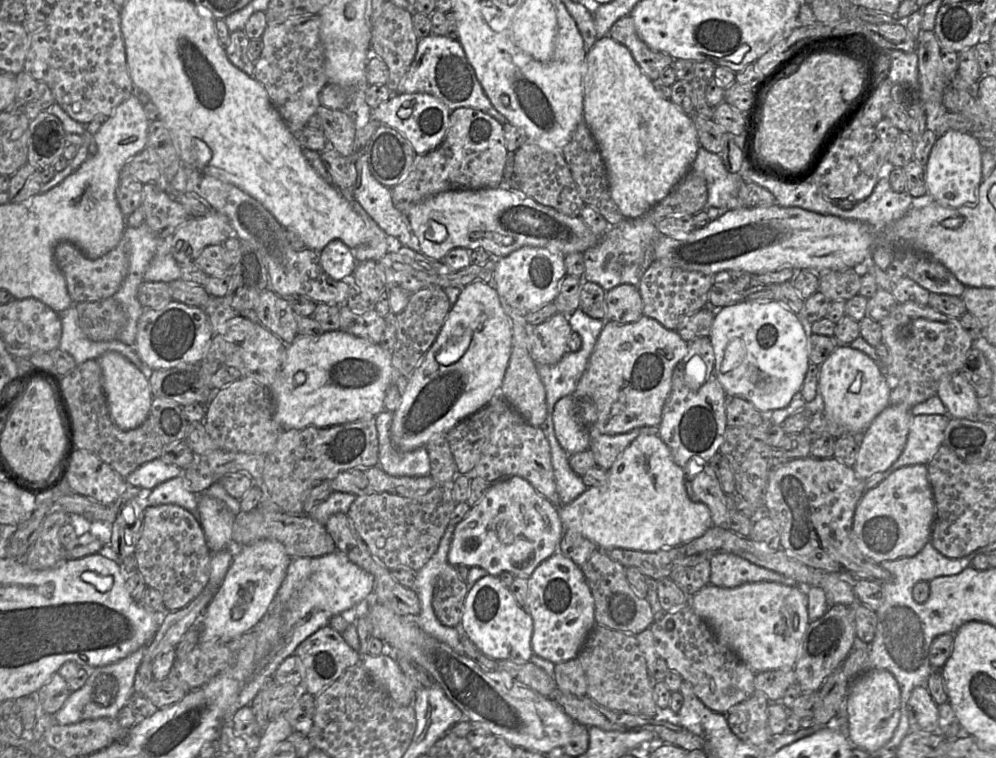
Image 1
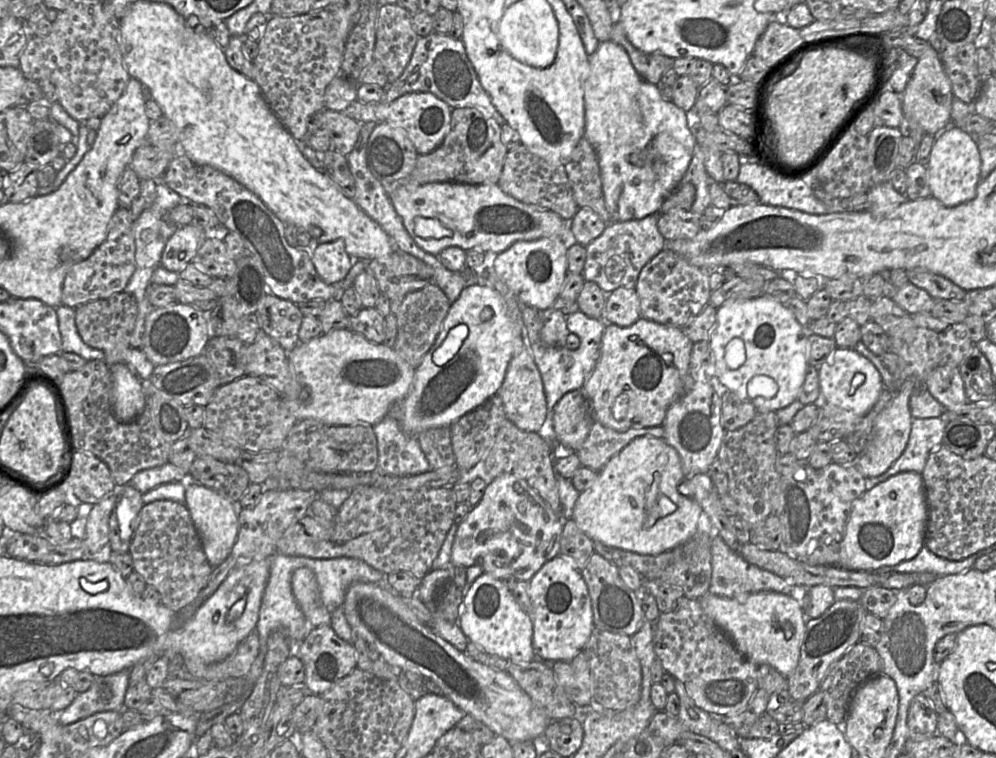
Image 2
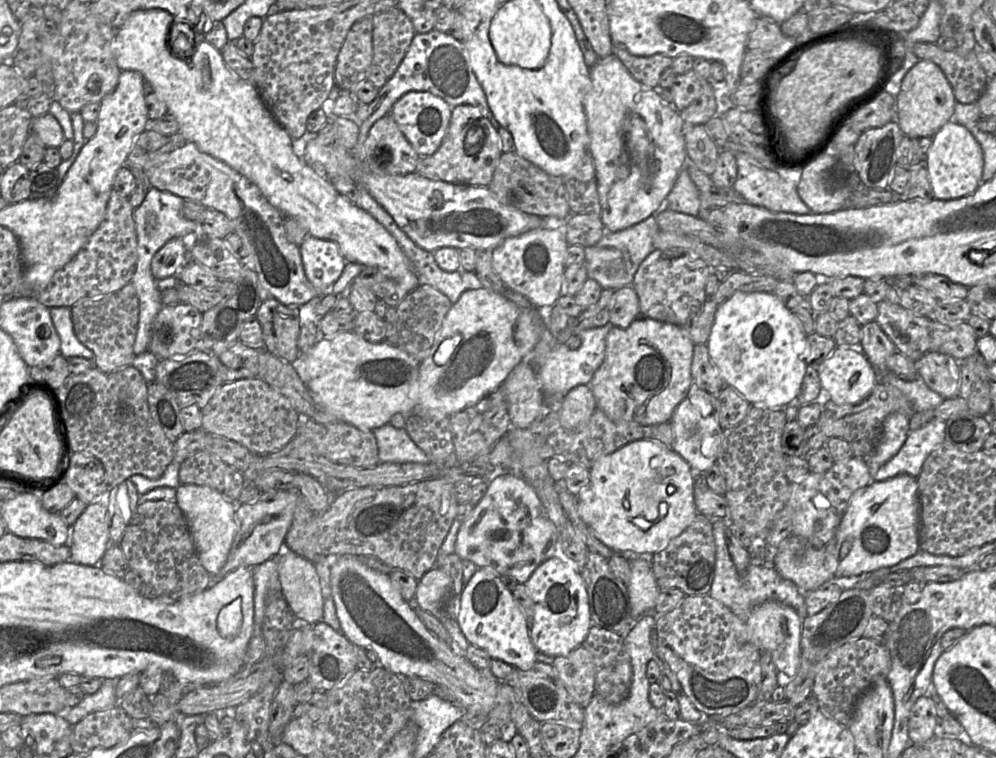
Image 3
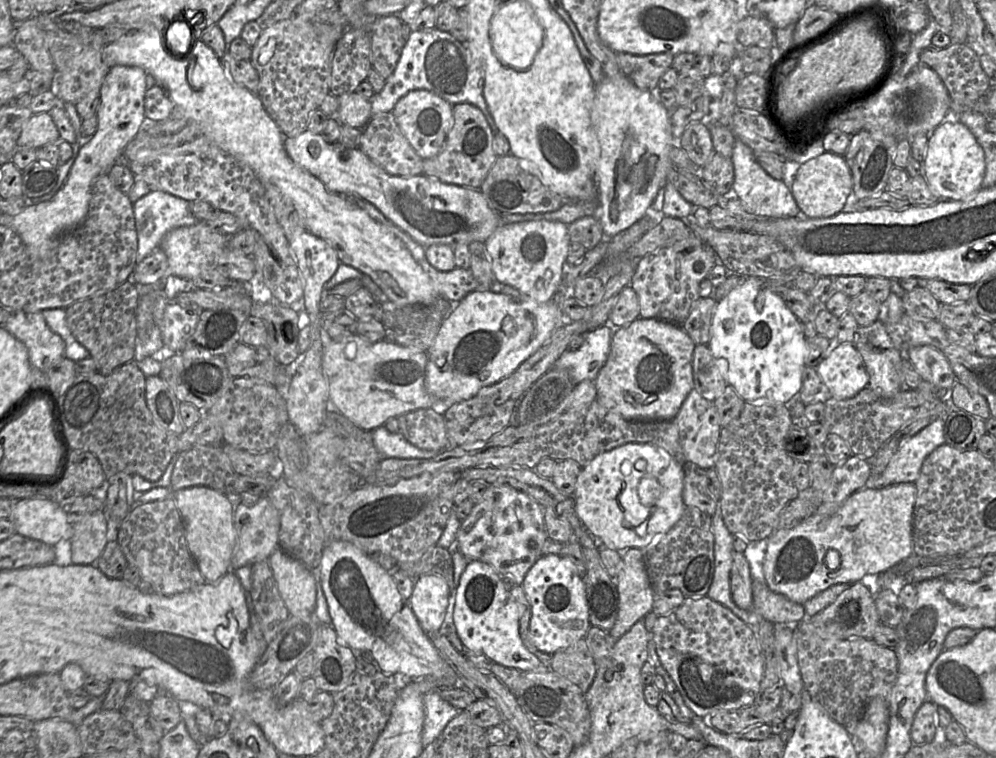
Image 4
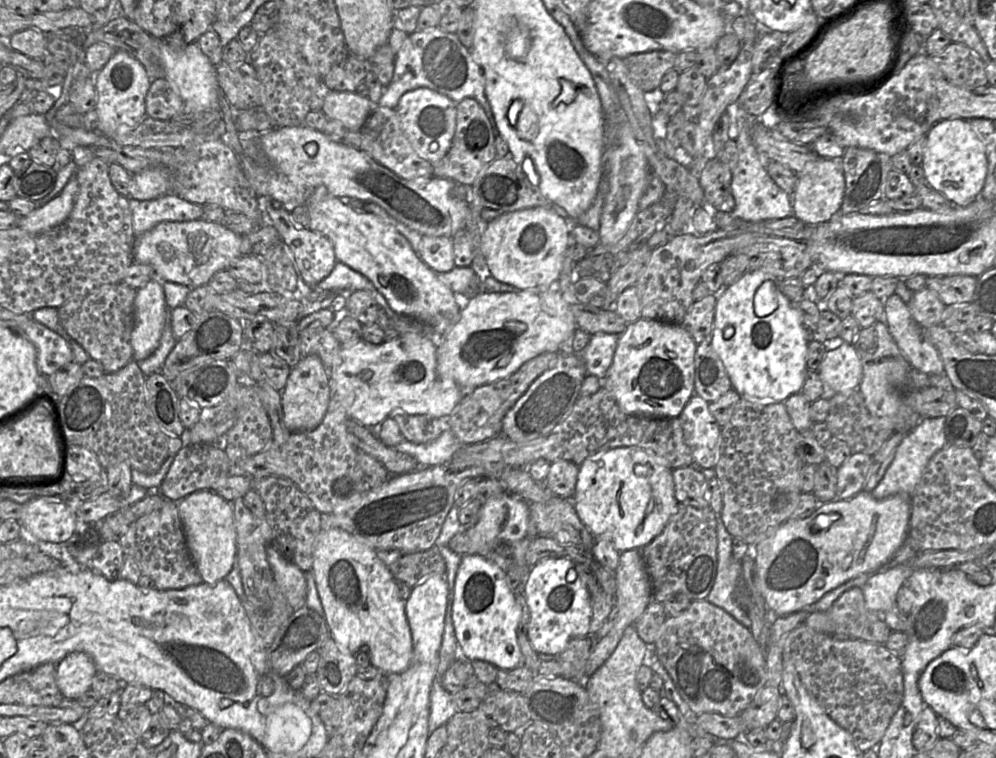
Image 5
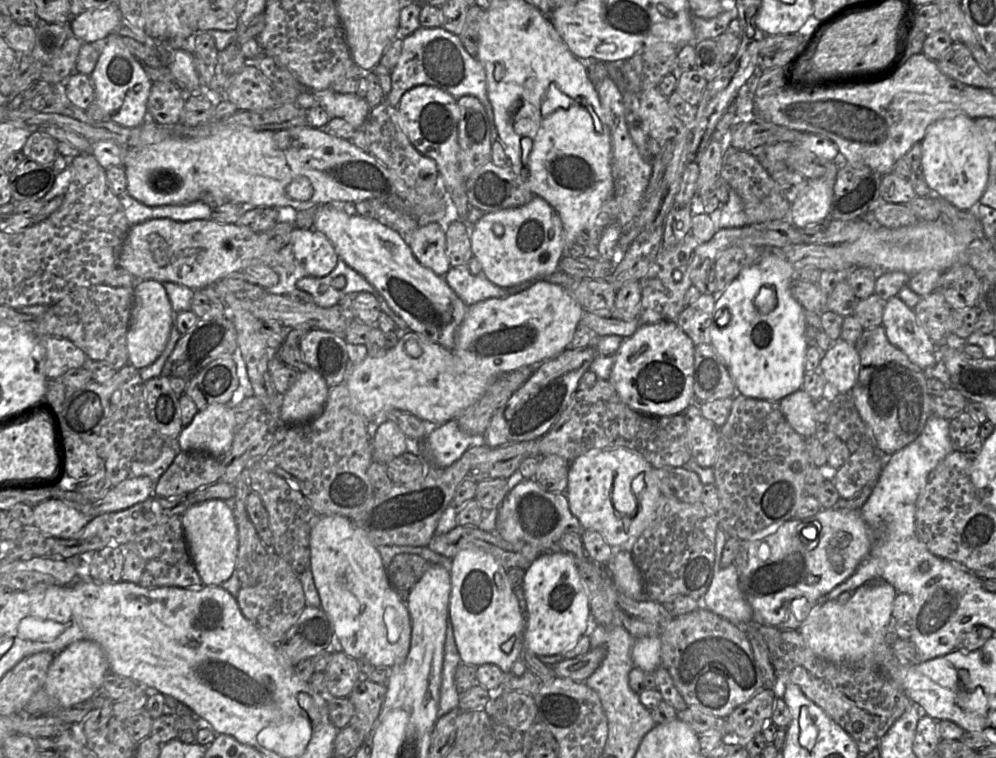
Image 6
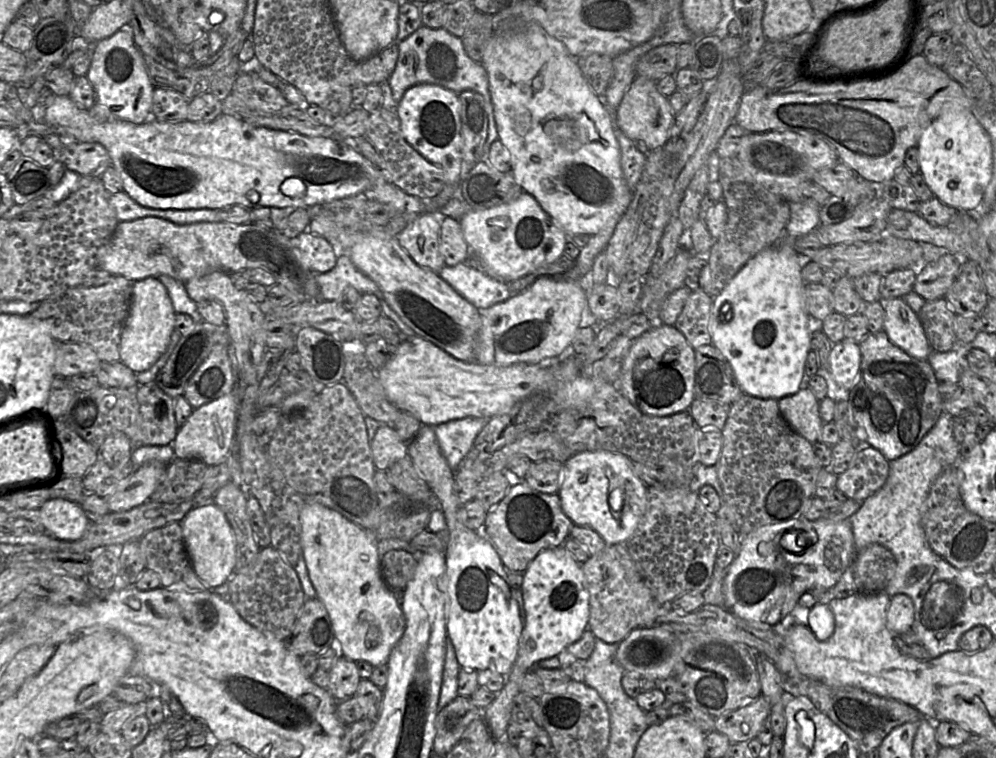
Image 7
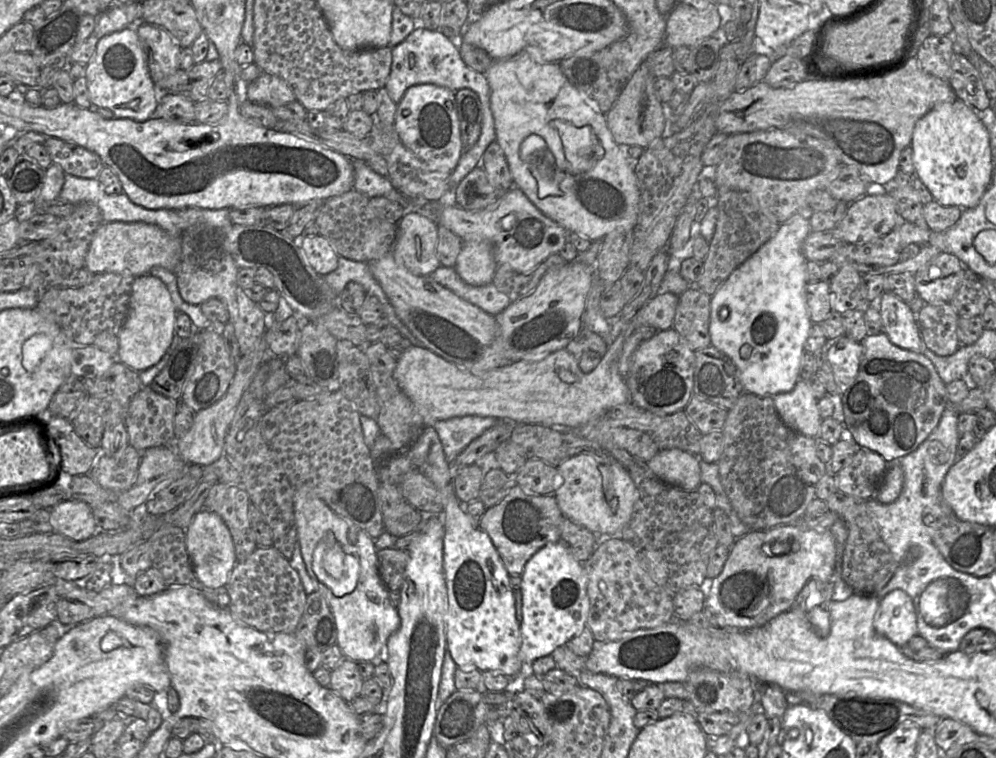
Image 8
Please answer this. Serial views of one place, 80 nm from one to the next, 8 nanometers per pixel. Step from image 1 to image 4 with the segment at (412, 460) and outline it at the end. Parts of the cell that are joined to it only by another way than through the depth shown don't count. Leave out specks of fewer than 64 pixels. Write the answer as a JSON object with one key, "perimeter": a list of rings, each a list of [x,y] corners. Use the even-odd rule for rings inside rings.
{"perimeter":[[[384,425],[371,431],[374,445],[381,459],[431,459],[438,451],[425,450],[408,442],[402,433],[391,433]]]}

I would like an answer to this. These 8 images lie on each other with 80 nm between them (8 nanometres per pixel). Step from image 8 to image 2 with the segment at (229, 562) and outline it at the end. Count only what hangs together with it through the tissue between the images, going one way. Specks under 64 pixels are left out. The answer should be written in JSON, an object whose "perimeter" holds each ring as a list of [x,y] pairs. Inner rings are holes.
{"perimeter":[[[186,480],[185,505],[202,542],[208,562],[215,568],[229,556],[238,533],[238,502],[232,502],[220,493]]]}

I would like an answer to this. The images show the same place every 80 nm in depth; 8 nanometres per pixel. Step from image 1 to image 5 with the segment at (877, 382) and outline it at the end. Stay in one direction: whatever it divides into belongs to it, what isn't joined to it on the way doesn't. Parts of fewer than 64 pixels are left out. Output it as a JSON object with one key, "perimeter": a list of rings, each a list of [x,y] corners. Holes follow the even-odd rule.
{"perimeter":[[[843,343],[827,350],[817,372],[824,385],[837,394],[858,390],[862,365],[854,345]]]}

